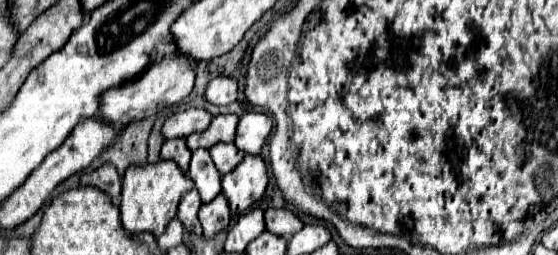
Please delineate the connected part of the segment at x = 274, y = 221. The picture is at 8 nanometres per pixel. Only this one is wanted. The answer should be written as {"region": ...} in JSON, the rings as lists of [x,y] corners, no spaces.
{"region":[[[287,208],[265,210],[265,230],[267,232],[281,236],[281,238],[291,238],[301,228],[303,228],[303,222],[295,212],[291,212]]]}

